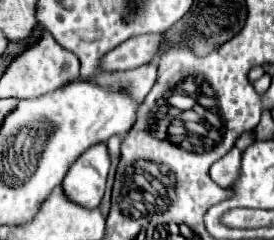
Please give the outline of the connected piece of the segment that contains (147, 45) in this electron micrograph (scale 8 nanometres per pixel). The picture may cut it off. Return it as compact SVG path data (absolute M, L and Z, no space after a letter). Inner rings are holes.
M162 35L132 37L122 45L118 45L116 49L112 49L110 53L106 53L100 61L100 67L108 73L114 73L114 71L136 69L144 63L150 63L160 49L160 41L162 41Z

